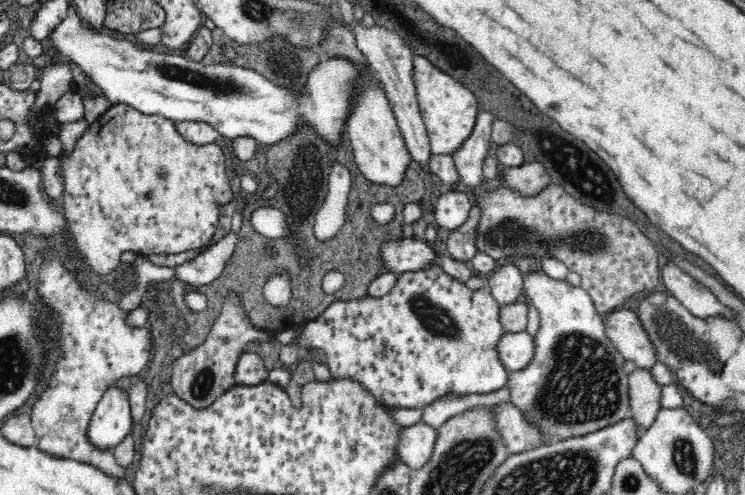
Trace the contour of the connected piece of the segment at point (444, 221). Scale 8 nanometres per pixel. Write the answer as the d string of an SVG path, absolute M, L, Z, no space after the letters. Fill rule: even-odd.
M450 191L440 196L435 206L435 218L442 228L454 232L464 224L469 216L472 204L466 193Z

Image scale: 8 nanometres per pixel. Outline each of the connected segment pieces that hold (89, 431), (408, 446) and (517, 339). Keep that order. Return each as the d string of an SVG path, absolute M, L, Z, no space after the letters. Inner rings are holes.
M108 388L90 416L84 438L95 452L108 452L122 442L131 428L127 392Z
M421 421L403 430L402 441L399 442L399 455L404 464L413 469L421 469L427 465L435 453L439 431L432 424Z
M528 331L506 333L500 339L498 352L510 373L523 371L534 360L535 337Z

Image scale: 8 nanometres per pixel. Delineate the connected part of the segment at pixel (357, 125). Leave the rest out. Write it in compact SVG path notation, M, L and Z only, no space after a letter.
M370 88L363 94L359 108L350 120L347 134L352 142L356 165L368 182L388 188L400 188L404 184L408 168L414 167L413 159L404 141L399 122L391 109L389 98L380 92L380 89Z

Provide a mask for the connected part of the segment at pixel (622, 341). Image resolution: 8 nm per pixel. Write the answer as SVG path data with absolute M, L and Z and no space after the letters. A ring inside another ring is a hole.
M620 308L610 312L607 318L607 333L614 339L614 344L627 360L632 360L640 368L652 368L659 360L658 346L655 346L654 339L647 333L642 315L639 311Z

